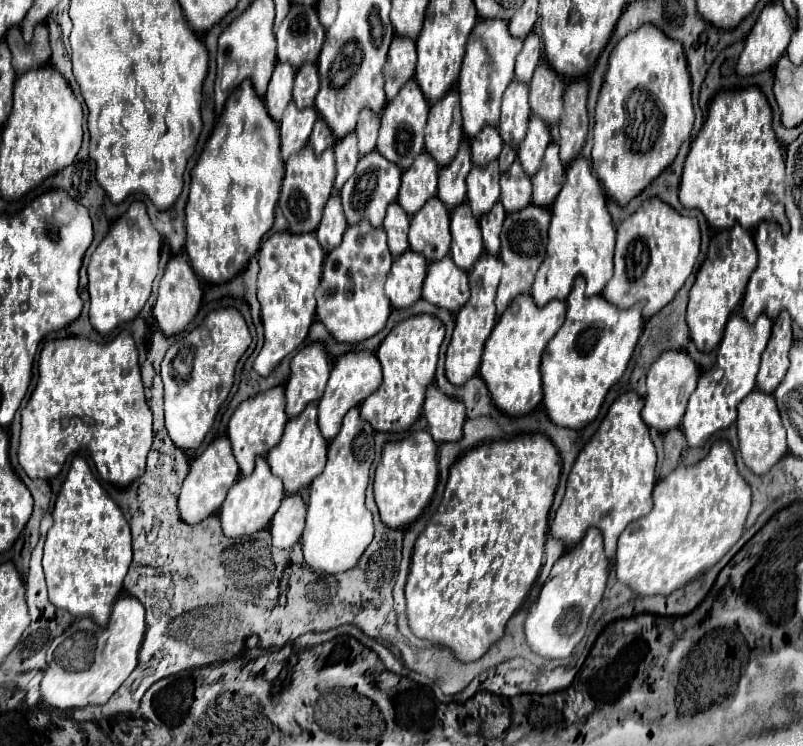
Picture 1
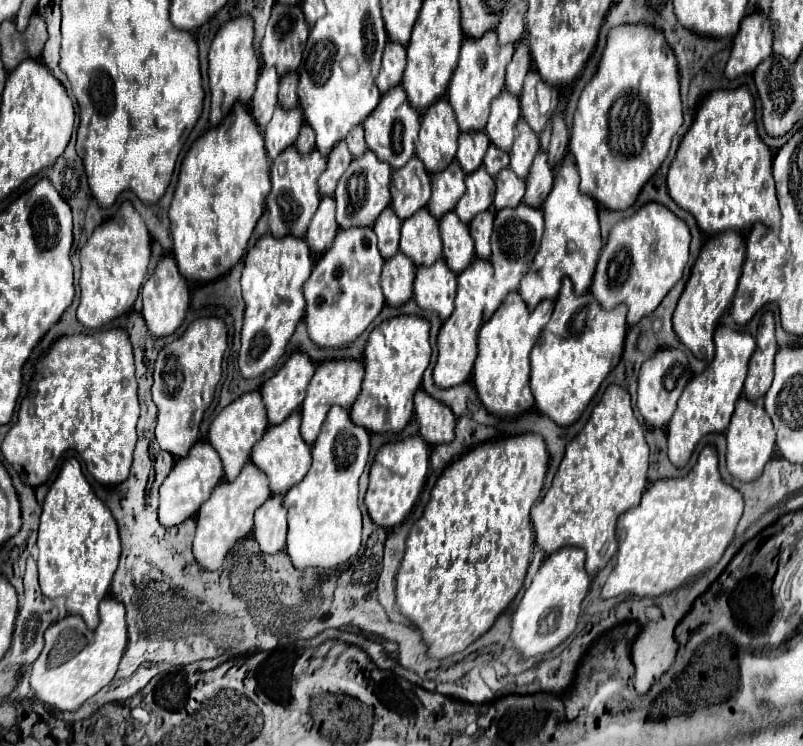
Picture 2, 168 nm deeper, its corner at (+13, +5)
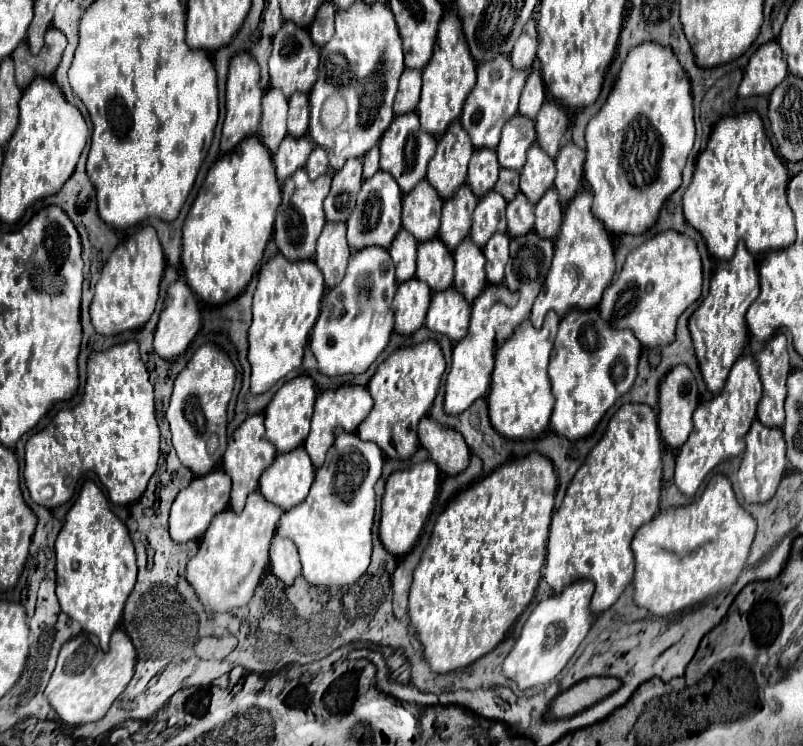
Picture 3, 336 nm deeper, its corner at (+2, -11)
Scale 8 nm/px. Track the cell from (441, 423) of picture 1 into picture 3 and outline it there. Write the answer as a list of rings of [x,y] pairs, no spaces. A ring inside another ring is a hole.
[[[425,416],[419,422],[419,440],[429,450],[431,460],[441,468],[441,472],[459,474],[467,468],[471,450],[457,430]]]

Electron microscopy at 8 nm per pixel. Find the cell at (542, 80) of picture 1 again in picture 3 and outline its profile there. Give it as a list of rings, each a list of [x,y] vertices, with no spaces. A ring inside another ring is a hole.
[[[547,100],[541,106],[541,112],[535,120],[535,130],[537,130],[537,144],[541,144],[541,148],[551,158],[557,156],[567,126],[569,126],[569,118],[563,112],[563,108],[555,100]]]

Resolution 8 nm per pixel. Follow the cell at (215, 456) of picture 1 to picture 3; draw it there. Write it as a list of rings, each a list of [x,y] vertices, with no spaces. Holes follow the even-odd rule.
[[[211,470],[209,474],[195,478],[173,502],[171,514],[169,514],[169,534],[173,542],[189,542],[189,540],[199,540],[211,518],[219,514],[221,510],[227,508],[229,504],[229,492],[231,492],[231,480],[223,470]]]

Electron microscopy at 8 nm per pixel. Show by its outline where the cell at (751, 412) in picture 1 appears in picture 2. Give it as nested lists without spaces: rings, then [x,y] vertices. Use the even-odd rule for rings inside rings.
[[[740,398],[736,402],[736,410],[732,414],[732,422],[726,430],[726,438],[728,438],[728,448],[726,448],[726,468],[730,472],[732,478],[742,480],[742,482],[750,482],[756,480],[766,462],[774,456],[774,428],[772,428],[772,420],[764,410],[762,400],[748,400],[748,398]]]

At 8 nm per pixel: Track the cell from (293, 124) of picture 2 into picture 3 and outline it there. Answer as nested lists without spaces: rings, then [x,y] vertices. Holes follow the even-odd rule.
[[[285,136],[279,150],[273,154],[273,164],[277,168],[279,182],[289,178],[297,168],[305,166],[313,148],[315,148],[315,144],[309,136],[301,136],[301,138]]]

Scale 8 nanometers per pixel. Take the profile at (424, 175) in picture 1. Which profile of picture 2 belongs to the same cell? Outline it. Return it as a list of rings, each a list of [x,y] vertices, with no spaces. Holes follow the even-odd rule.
[[[414,156],[406,166],[392,172],[392,210],[400,220],[410,218],[418,208],[424,208],[430,200],[430,176],[424,164]]]

